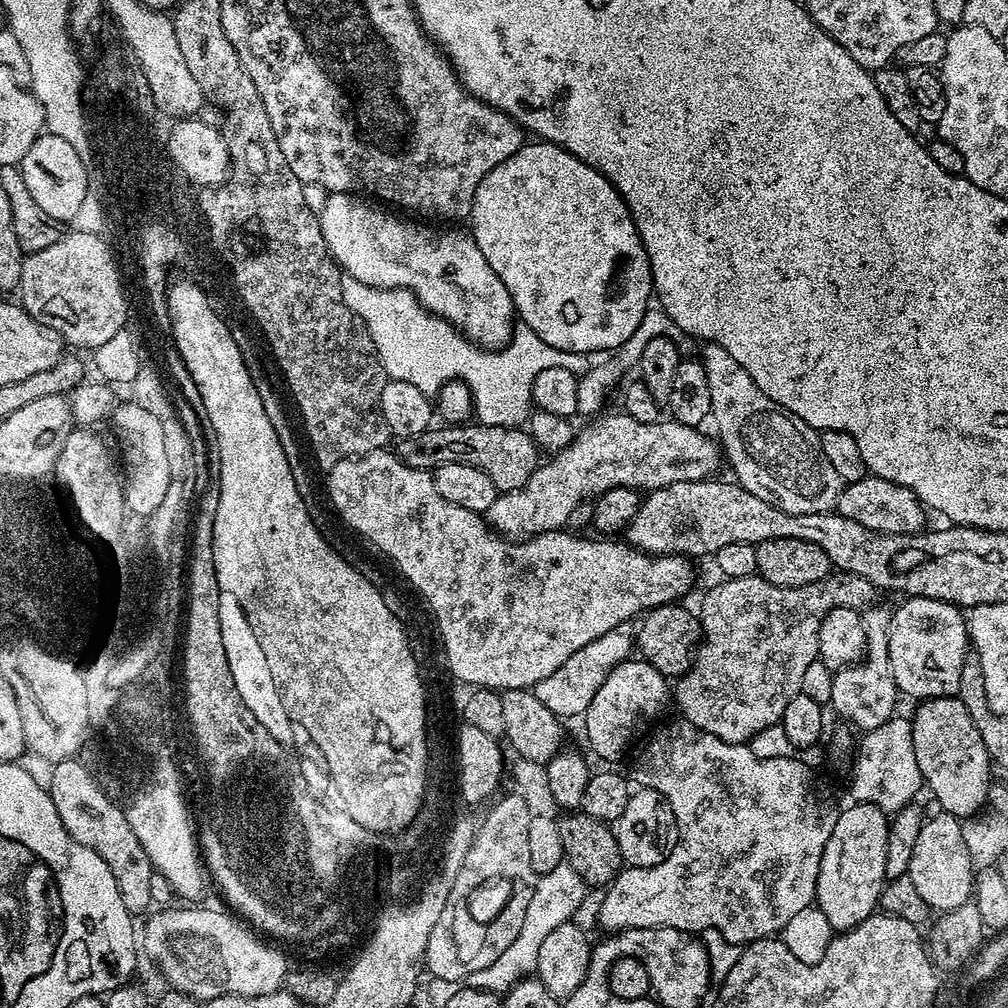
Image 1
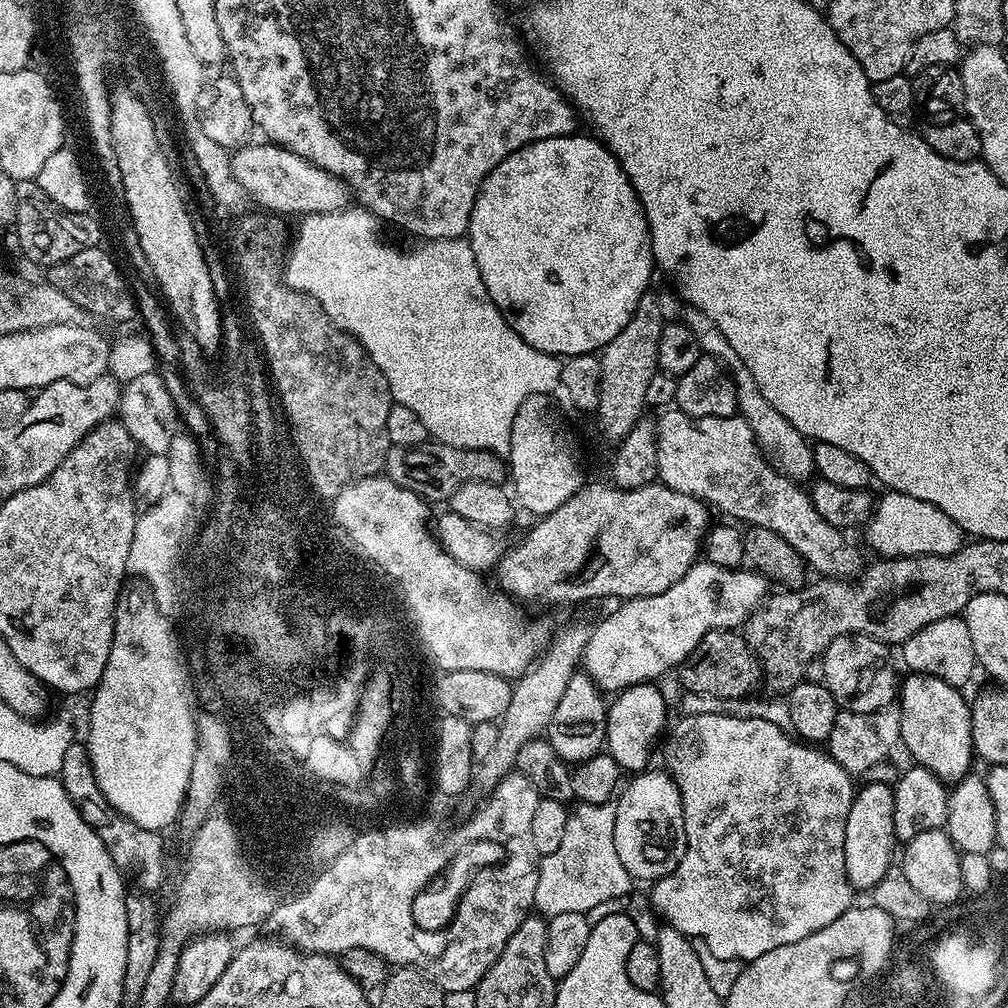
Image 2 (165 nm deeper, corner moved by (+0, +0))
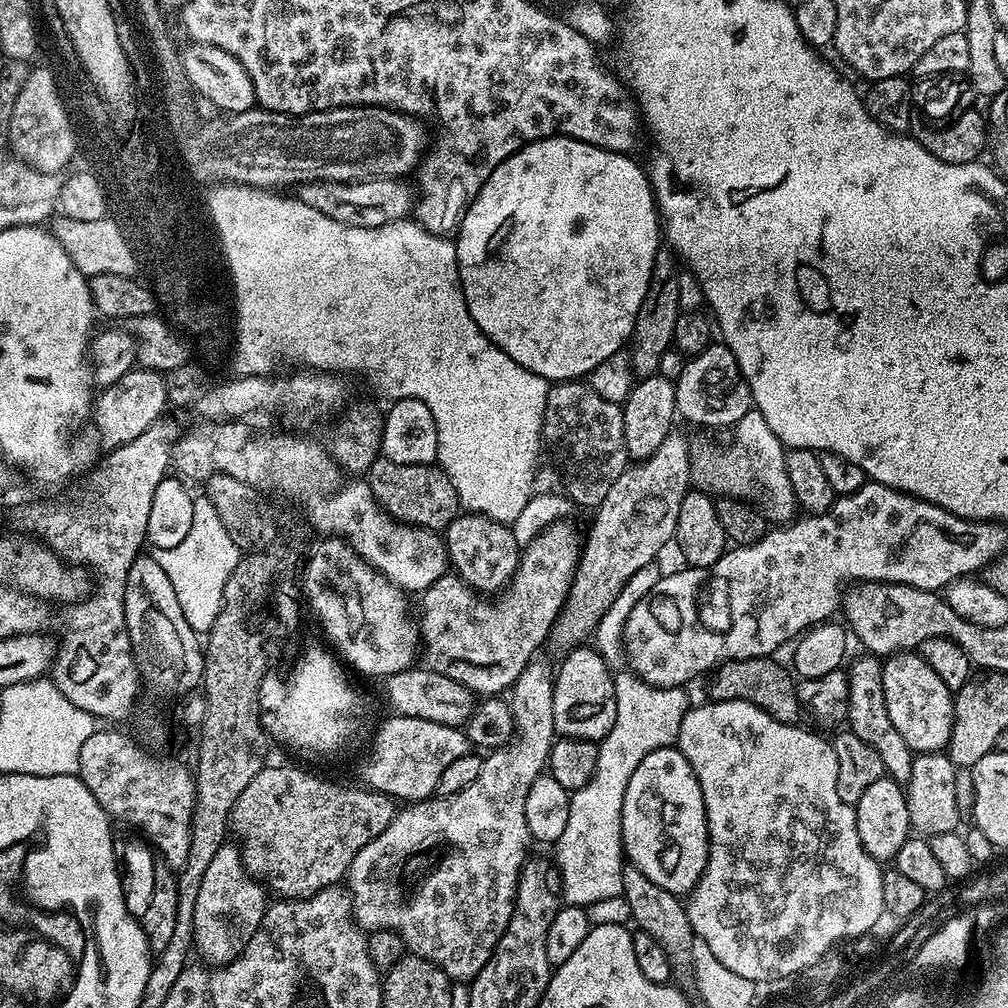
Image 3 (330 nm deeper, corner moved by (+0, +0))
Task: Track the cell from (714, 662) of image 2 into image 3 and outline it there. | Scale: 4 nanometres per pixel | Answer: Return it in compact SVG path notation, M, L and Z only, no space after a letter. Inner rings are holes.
M759 656L745 660L725 660L711 673L712 681L708 684L708 692L713 701L745 700L758 706L766 714L770 714L783 724L799 725L802 702L796 693L797 681L793 673L776 661L776 658Z

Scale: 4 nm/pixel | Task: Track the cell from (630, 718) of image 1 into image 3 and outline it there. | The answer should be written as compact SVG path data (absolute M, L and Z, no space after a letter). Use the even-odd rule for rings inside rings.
M645 683L642 686L630 686L628 690L620 692L642 692L642 694L620 694L620 715L615 716L615 724L598 744L598 766L596 773L592 775L592 781L577 792L571 793L569 802L569 821L566 822L565 833L554 845L554 862L559 872L561 883L561 897L569 905L587 907L603 898L616 897L622 894L622 874L624 873L623 844L621 842L621 814L622 798L626 794L626 786L630 782L630 774L638 770L639 762L646 758L648 753L656 749L671 747L677 738L677 734L664 734L672 732L670 724L664 722L660 716L648 716L652 712L652 704L656 704L656 698L646 690Z

